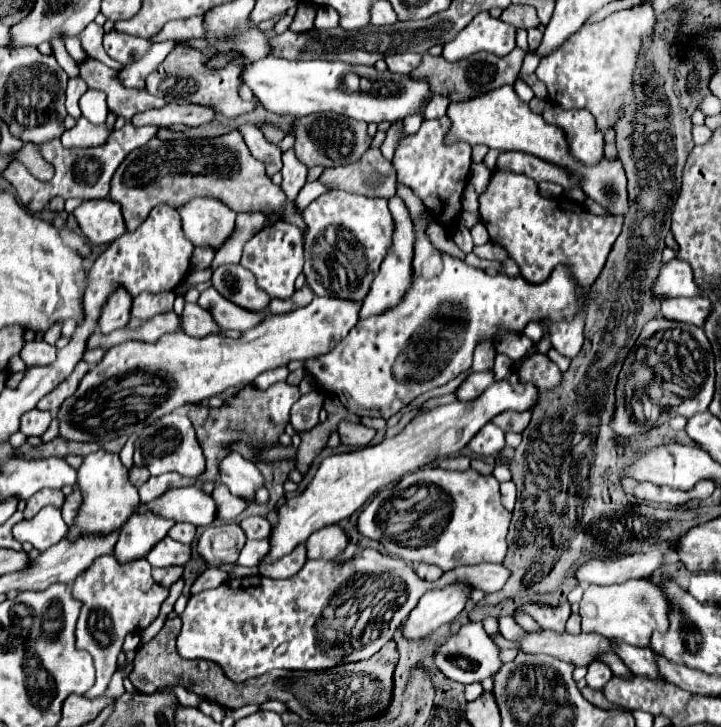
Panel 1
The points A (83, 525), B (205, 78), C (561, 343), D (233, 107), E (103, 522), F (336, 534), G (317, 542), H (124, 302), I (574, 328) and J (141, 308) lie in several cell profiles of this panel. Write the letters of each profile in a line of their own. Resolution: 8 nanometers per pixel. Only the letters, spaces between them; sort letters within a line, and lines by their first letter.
A E
B D
C I
F G
H
J

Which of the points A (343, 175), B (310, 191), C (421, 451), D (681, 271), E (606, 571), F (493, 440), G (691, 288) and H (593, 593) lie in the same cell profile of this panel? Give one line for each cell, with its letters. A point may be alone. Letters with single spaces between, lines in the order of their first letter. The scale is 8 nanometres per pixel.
A
B
C
D G
E
F
H

